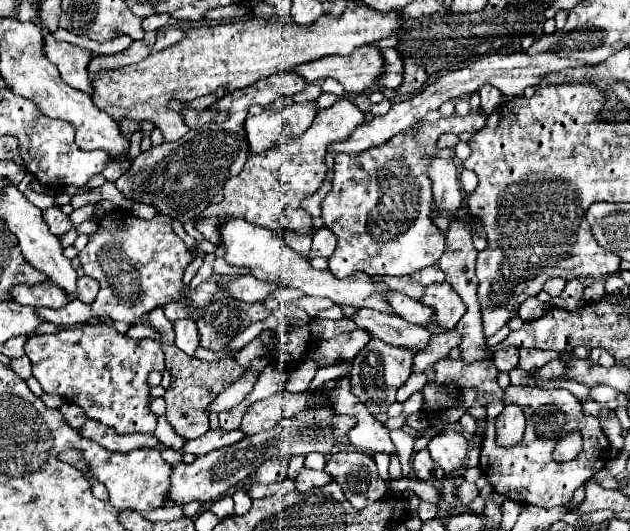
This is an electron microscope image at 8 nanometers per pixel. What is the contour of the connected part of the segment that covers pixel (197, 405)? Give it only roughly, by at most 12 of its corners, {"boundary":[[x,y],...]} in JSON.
{"boundary":[[164,310],[148,322],[162,338],[166,420],[195,439],[204,408],[244,374],[232,358],[204,362],[178,350]]}

